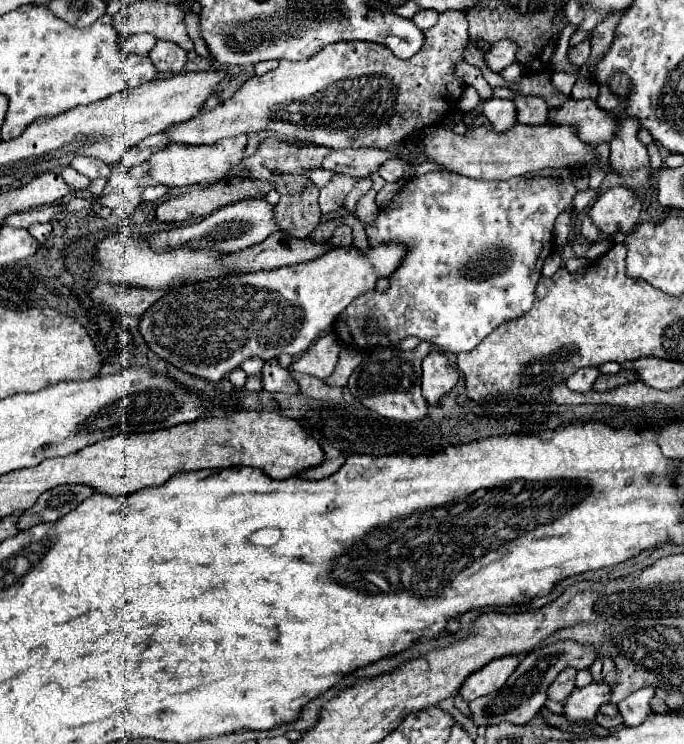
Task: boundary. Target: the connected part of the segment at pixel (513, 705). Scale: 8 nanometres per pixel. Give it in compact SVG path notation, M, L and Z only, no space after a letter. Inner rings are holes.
M558 641L558 643L530 651L528 655L524 655L520 659L516 671L510 675L510 679L506 681L506 685L500 691L494 691L492 695L486 695L486 697L480 697L480 699L474 699L468 703L474 725L488 727L488 725L494 725L500 721L528 723L546 703L546 689L558 677L560 671L564 671L566 667L588 669L594 659L596 659L596 653L592 651L592 647L584 647L574 641Z

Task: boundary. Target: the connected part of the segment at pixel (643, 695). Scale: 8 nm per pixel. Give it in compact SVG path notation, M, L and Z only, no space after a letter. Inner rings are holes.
M642 687L624 701L620 701L616 707L620 715L624 717L624 725L638 725L646 719L650 713L650 699L654 697L654 687Z

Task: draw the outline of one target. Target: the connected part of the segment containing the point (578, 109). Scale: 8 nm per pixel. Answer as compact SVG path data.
M570 99L564 107L550 111L550 121L554 125L576 125L580 139L592 145L610 143L618 127L616 119L608 111L602 111L596 101L576 101Z

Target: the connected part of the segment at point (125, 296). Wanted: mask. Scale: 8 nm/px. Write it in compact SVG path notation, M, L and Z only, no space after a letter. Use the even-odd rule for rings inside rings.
M96 285L90 293L94 303L104 303L114 311L122 311L128 315L140 317L144 309L148 309L162 293L166 291L148 291L148 289L128 289L120 285Z

